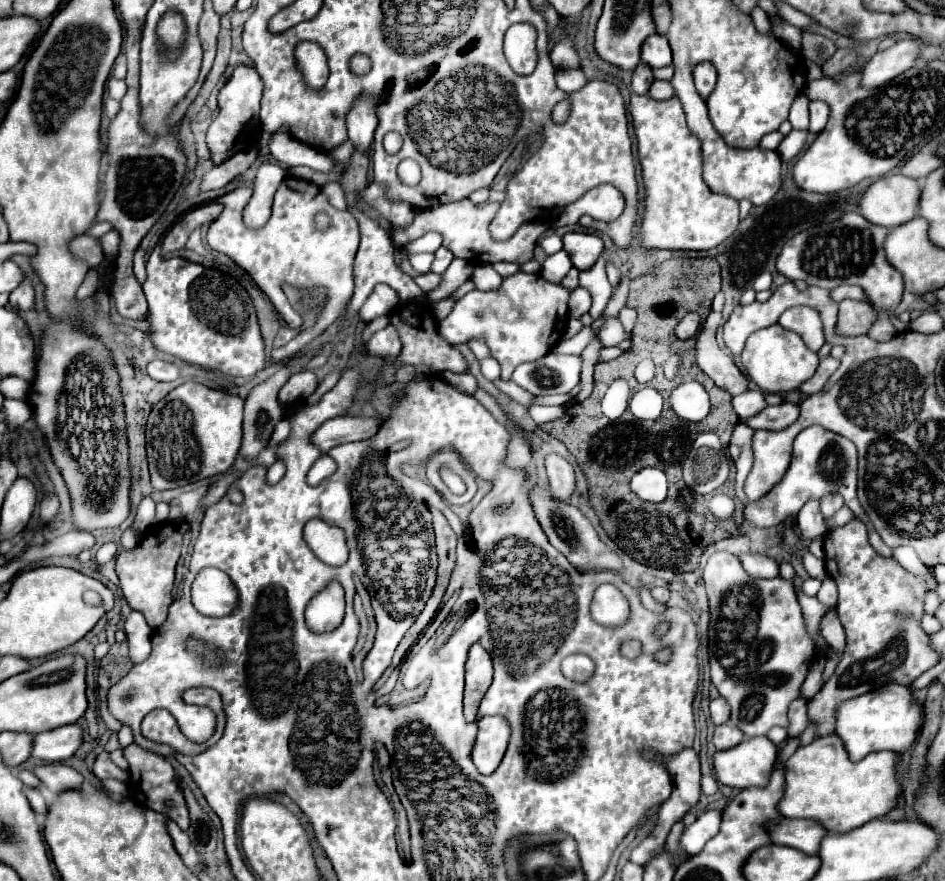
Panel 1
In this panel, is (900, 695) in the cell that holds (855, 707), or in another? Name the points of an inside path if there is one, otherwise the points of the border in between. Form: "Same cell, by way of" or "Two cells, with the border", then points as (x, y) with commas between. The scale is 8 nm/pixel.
Same cell, by way of (870, 718), (894, 705)

